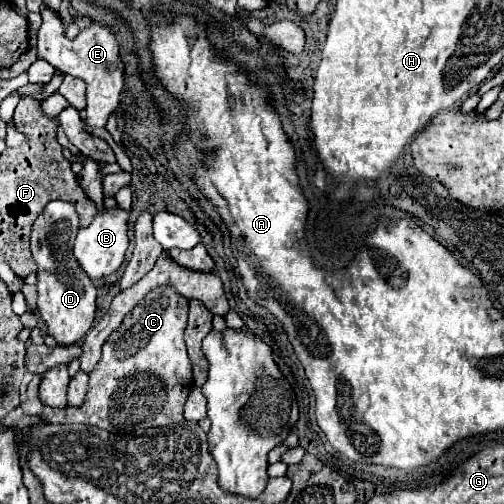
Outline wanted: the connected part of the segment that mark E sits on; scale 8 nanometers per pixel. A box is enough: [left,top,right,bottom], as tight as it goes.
[37,8,123,128]

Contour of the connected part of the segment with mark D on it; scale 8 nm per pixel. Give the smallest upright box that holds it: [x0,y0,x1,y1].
[31,202,97,344]

